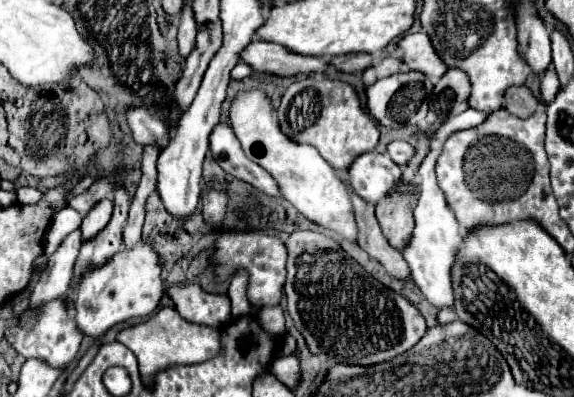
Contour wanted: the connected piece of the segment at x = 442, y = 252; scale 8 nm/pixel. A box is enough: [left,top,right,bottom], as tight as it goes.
[400,109,490,307]

